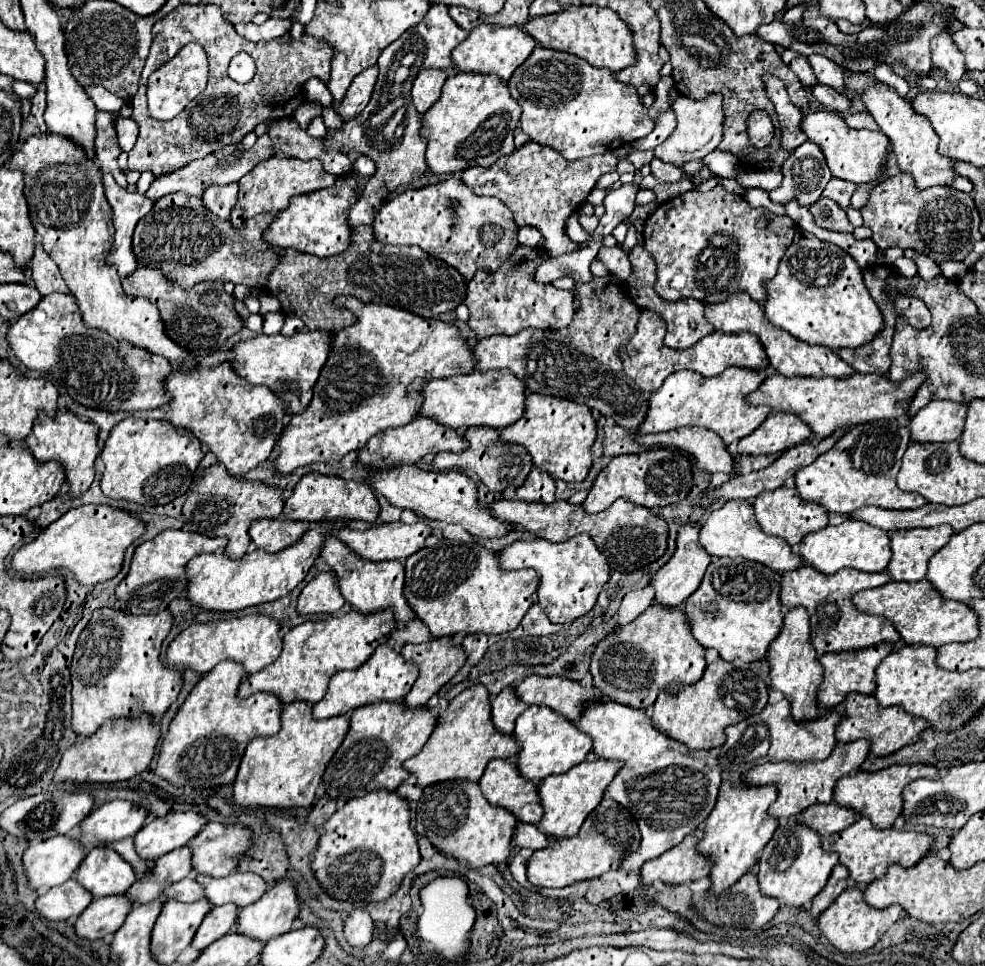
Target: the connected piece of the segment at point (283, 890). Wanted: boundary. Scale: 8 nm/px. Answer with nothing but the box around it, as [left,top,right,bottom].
[235,879,299,943]

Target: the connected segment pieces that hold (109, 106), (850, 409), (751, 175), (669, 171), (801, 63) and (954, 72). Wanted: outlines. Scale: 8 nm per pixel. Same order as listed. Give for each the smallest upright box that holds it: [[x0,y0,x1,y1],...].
[[84,85,125,113],[747,373,925,437],[737,169,781,191],[651,159,683,181],[781,49,817,87],[931,33,965,83]]

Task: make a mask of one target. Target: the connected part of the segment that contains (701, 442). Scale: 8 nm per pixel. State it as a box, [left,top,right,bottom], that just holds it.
[635,427,735,473]

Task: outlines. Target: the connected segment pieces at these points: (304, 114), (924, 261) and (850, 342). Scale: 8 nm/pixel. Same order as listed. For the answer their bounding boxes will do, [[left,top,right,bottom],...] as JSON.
[[293,101,321,129],[904,249,943,279],[763,229,883,351]]

